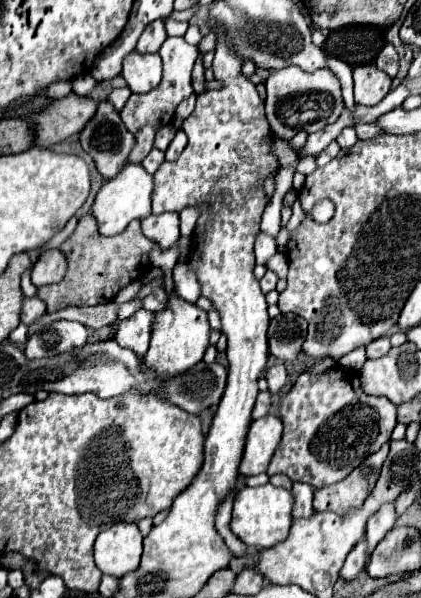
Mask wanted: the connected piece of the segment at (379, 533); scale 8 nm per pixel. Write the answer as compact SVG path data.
M394 503L382 505L382 509L370 517L368 521L368 533L366 533L366 541L368 541L368 549L366 555L370 557L372 551L376 549L376 545L384 539L384 535L394 527L396 515L394 515Z

